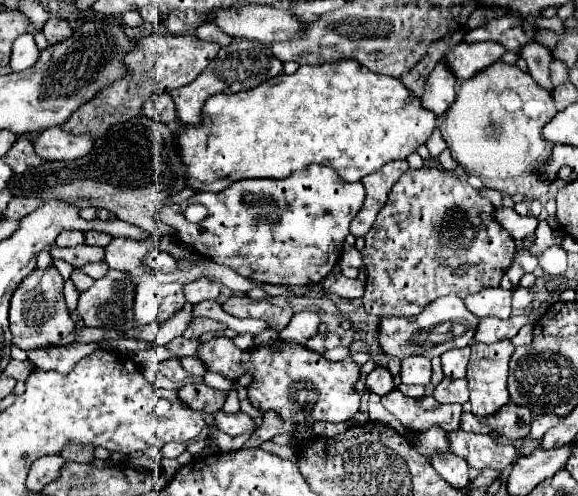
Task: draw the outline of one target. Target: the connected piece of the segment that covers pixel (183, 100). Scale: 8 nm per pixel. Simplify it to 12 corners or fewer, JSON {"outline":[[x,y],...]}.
{"outline":[[232,38],[170,96],[200,124],[208,96],[256,88],[282,72],[266,44]]}

